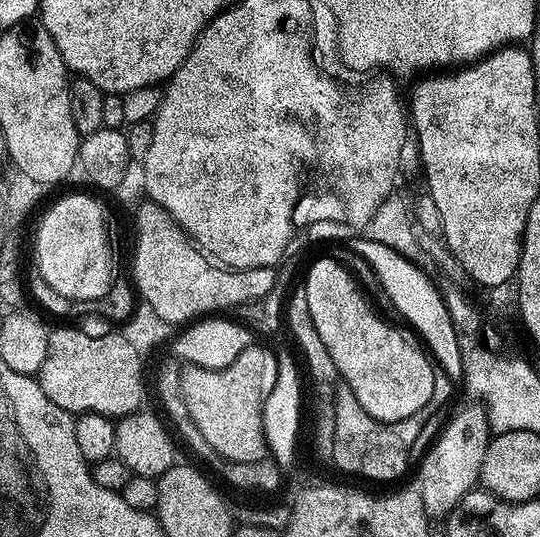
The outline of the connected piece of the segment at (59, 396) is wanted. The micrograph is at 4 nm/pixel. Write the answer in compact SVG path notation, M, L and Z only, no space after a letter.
M59 327L50 332L48 352L37 372L37 378L45 397L61 409L72 413L92 411L112 417L130 415L140 410L143 399L143 363L140 353L133 349L121 333L115 335L86 335L75 327Z

